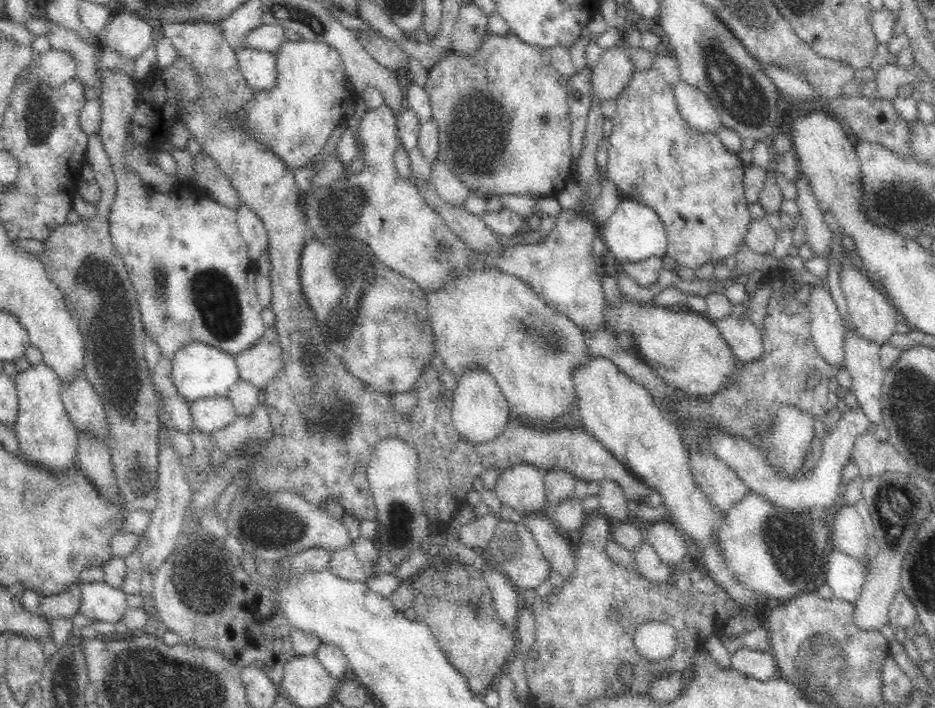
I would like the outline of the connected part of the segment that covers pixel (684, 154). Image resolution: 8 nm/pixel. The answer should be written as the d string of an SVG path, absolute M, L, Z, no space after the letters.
M654 68L635 69L630 81L614 98L616 114L611 118L612 134L607 148L607 177L623 197L638 200L653 208L666 231L666 256L675 260L678 268L696 270L708 263L721 265L744 246L752 217L743 185L747 167L737 153L730 152L715 132L700 132L692 128L679 113L673 88Z

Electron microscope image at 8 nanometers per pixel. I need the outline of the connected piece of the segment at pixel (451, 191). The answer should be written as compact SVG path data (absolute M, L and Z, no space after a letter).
M436 159L432 162L431 167L434 191L438 193L440 199L450 207L464 207L464 203L471 193L468 187L454 174L448 163Z

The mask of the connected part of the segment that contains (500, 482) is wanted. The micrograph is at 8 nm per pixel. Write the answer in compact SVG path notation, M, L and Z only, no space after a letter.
M532 465L506 468L499 474L492 490L503 507L514 508L520 513L541 511L546 499L544 470Z

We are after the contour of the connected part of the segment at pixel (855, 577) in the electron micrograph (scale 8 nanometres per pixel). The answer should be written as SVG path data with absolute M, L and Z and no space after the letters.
M836 549L826 564L826 583L834 597L855 604L867 574L866 562Z

